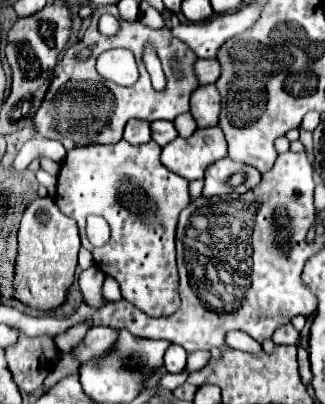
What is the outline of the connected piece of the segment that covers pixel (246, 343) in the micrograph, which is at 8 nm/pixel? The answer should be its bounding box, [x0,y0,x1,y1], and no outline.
[225,330,262,352]

